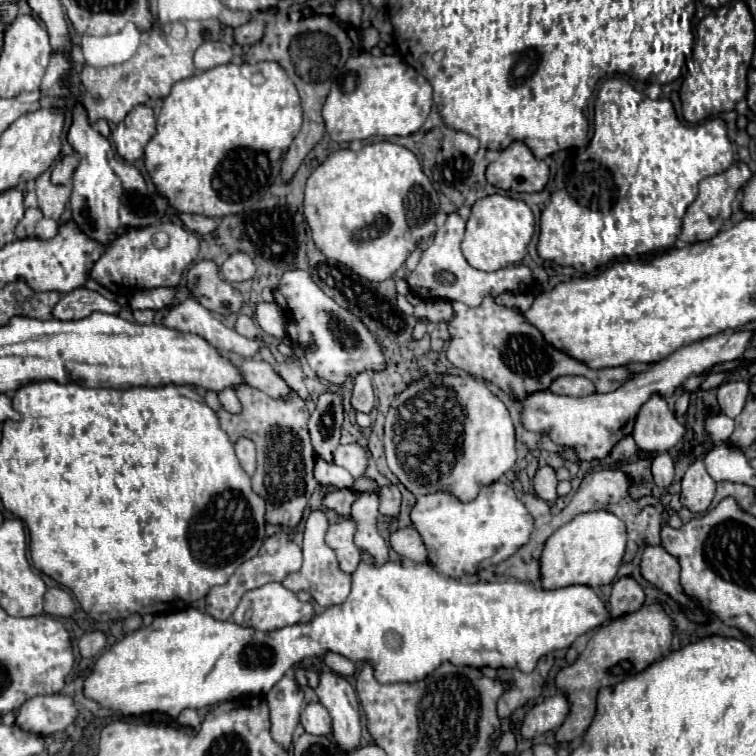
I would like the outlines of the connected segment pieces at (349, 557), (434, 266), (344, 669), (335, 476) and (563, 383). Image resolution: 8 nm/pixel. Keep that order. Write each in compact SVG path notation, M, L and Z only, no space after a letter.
M340 518L330 524L326 532L326 544L336 552L340 568L352 574L360 562L360 550L354 544L356 522L352 518Z
M450 214L446 224L442 228L438 228L432 246L422 254L416 270L406 276L406 282L410 284L410 288L416 296L420 296L422 300L444 298L444 300L458 300L468 306L478 306L482 302L482 298L488 294L498 296L502 292L530 292L534 288L536 282L532 278L532 270L524 264L508 266L508 268L502 268L496 272L480 272L480 270L472 268L460 252L464 226L466 226L466 222L458 214Z
M326 654L326 656L324 656L324 664L326 664L332 672L336 672L336 674L340 674L340 676L354 676L354 672L356 672L356 664L354 664L352 660L340 656L340 654Z
M318 456L316 466L314 466L314 478L316 478L316 482L320 482L320 486L324 490L348 488L348 484L344 484L344 482L354 482L354 478L348 474L348 470L344 470L344 468L332 464L332 462L326 462L320 456Z
M560 376L552 382L550 390L554 394L566 394L566 396L588 396L594 394L594 384L584 376Z

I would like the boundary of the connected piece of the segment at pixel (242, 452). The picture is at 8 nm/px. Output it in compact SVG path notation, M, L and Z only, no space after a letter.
M240 436L236 440L236 456L238 456L242 468L248 474L254 474L254 470L256 470L256 444L250 438Z

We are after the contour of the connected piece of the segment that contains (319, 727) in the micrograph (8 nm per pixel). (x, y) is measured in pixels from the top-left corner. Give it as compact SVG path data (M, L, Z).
M310 702L302 712L302 726L308 734L328 736L332 732L332 718L320 702Z

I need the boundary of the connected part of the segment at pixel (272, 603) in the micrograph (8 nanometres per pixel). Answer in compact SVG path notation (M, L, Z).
M272 582L272 584L264 584L260 588L244 594L236 612L232 614L232 620L240 626L252 626L258 630L276 630L276 628L284 628L290 624L298 624L312 616L314 616L314 608L310 602L300 602L296 598L296 594L292 590L288 590L284 584Z

